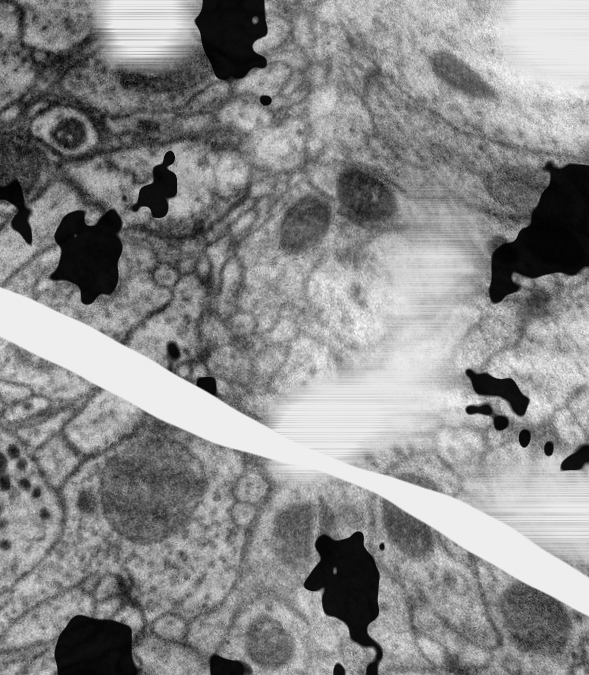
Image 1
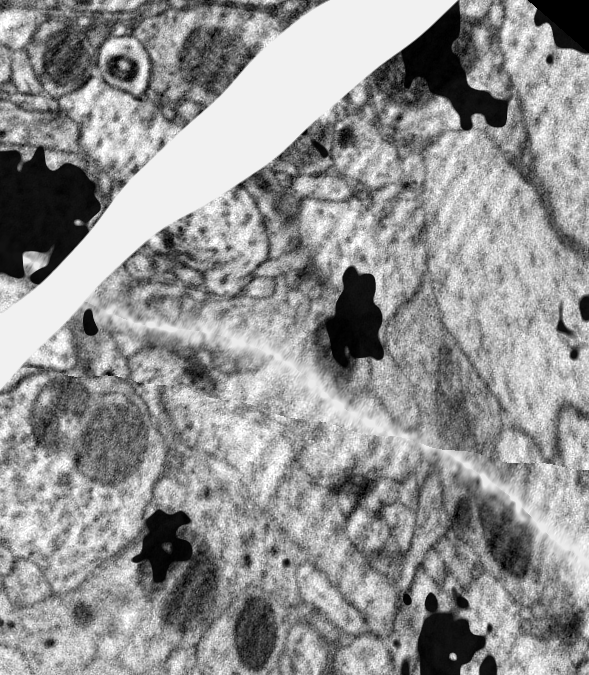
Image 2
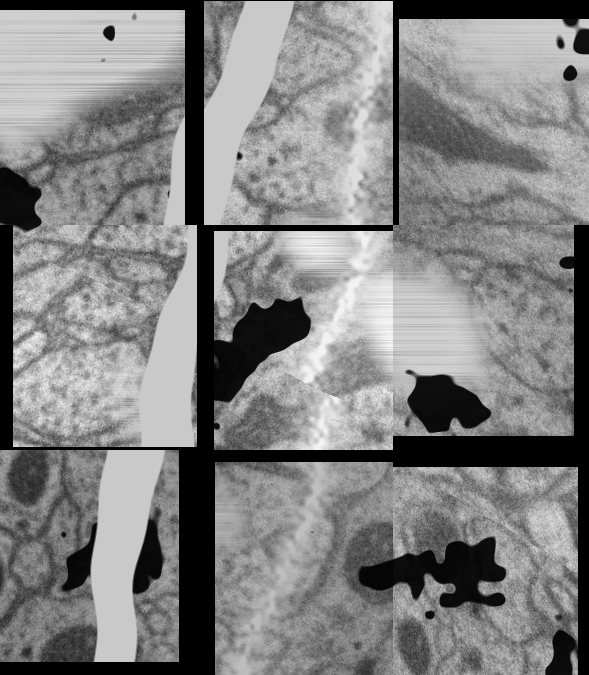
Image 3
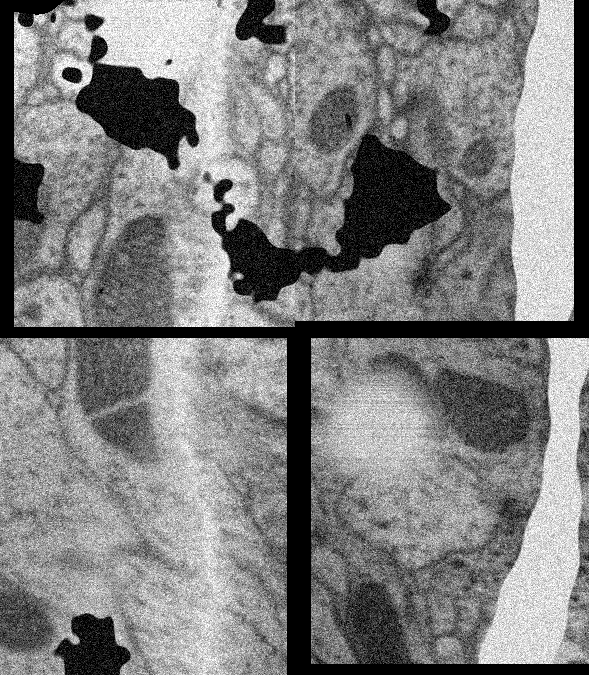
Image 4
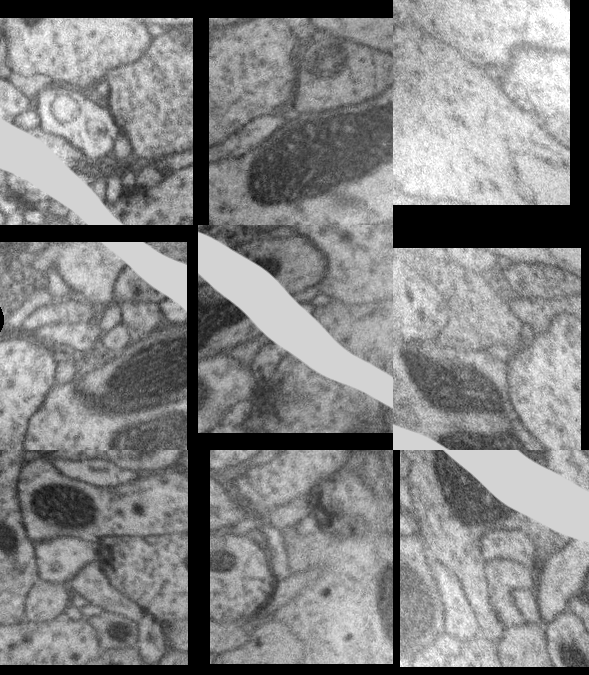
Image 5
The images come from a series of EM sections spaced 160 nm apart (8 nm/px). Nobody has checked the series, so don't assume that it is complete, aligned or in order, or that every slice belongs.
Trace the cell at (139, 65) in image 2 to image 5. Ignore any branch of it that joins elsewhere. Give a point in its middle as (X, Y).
(93, 131)

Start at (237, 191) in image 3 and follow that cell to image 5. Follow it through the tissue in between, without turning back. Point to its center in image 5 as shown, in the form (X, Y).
(223, 236)

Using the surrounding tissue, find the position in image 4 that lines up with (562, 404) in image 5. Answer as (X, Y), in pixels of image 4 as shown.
(445, 505)

